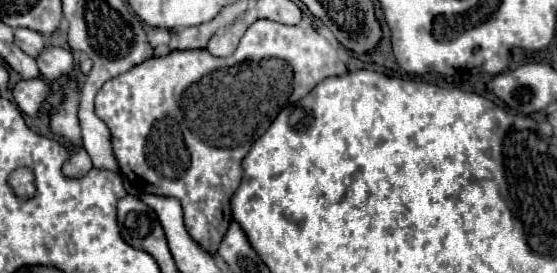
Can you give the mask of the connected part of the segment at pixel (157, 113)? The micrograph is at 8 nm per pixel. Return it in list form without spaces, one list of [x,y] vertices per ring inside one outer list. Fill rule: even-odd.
[[[258,19],[242,35],[238,49],[230,57],[214,57],[208,49],[172,51],[168,57],[146,59],[106,81],[96,95],[96,115],[108,125],[120,171],[134,189],[138,193],[176,197],[184,207],[190,237],[216,257],[232,221],[230,199],[242,179],[242,159],[254,141],[264,135],[282,105],[290,105],[290,99],[296,103],[320,81],[346,73],[336,47],[314,29]]]

